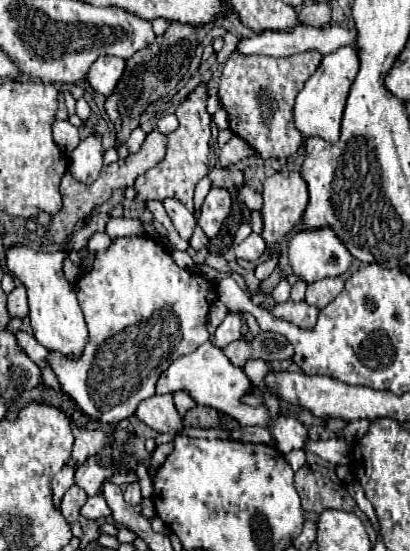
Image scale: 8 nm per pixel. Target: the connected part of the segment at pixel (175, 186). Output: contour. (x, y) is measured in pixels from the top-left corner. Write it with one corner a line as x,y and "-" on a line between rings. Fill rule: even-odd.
199,85
187,99
185,103
175,111
179,119
179,129
167,135
167,155
165,159
149,169
147,173
139,175
135,181
135,191
137,191
137,201
147,201
147,199
157,199
163,201
167,197
175,197
181,203
185,203
193,213
193,191
195,185
215,167
215,153
211,149
211,117
205,109
207,103
207,87

